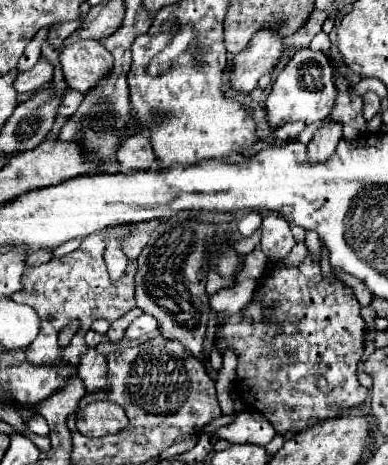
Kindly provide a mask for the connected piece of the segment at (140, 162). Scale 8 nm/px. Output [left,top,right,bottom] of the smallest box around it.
[117,134,157,170]

